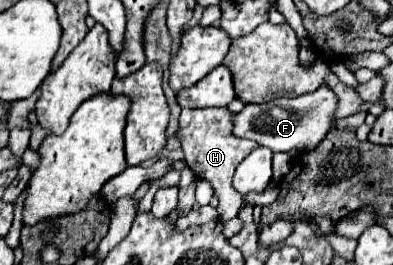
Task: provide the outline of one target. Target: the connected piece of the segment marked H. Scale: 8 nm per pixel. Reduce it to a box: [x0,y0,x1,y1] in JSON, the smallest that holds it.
[178,109,258,221]

